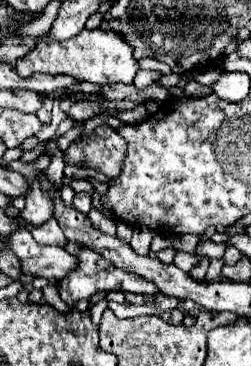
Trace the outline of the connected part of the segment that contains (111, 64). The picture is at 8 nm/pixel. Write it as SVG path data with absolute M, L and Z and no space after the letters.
M84 29L72 39L66 41L50 41L48 35L38 37L38 43L34 51L24 55L24 59L16 61L16 71L22 77L30 77L32 73L66 73L72 75L80 81L90 81L90 83L132 83L134 75L138 71L138 61L132 55L132 47L126 43L122 35L116 35L116 31L104 31L104 29L94 29L88 31Z

